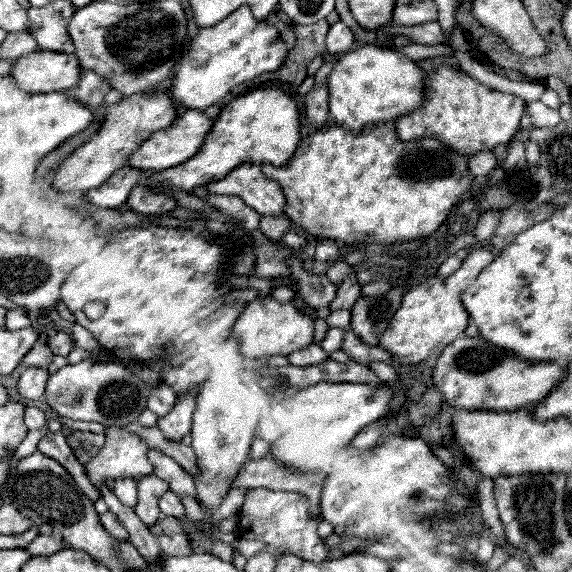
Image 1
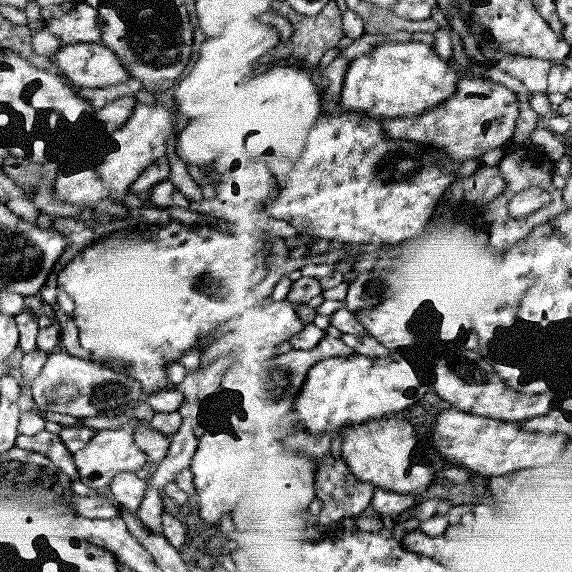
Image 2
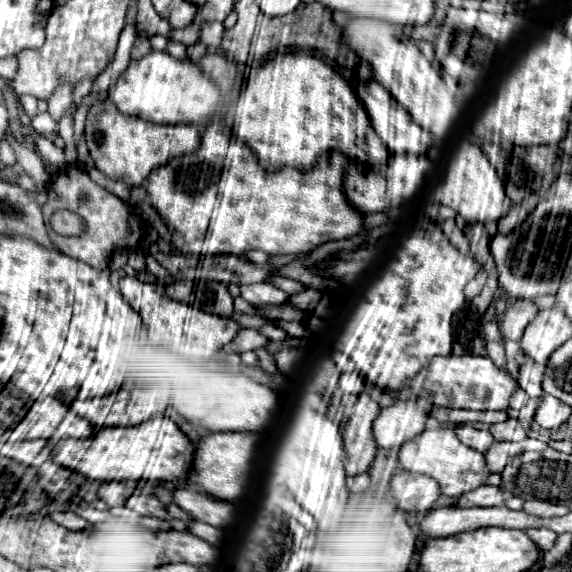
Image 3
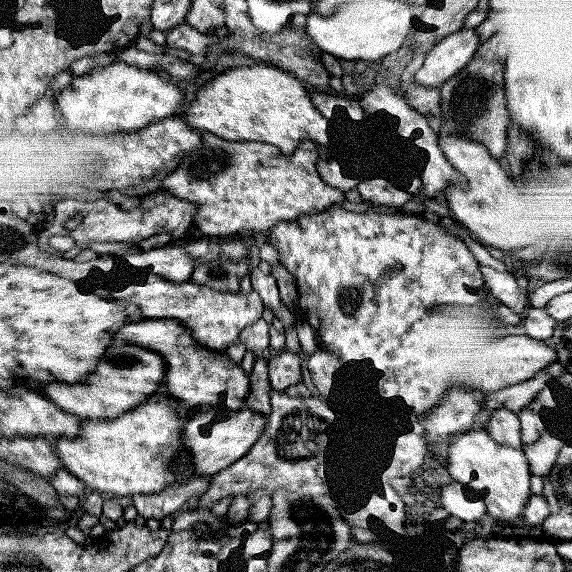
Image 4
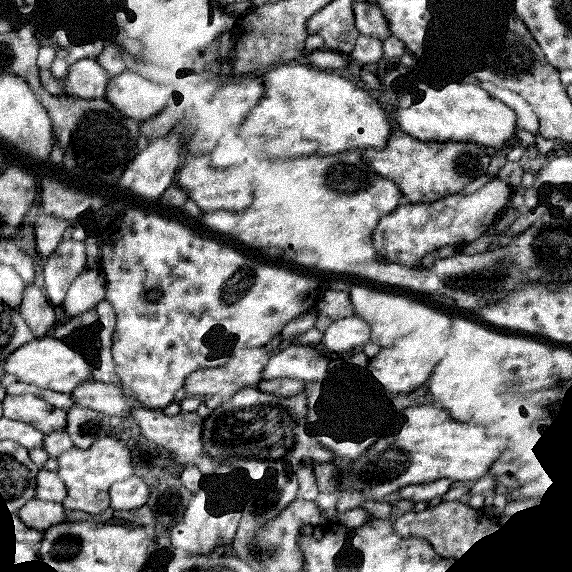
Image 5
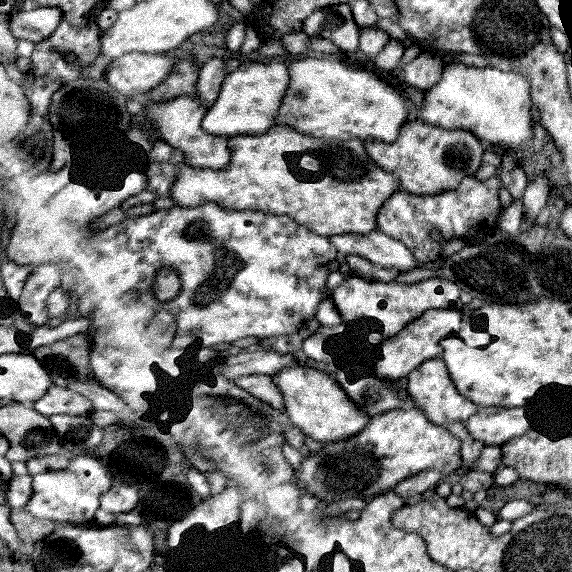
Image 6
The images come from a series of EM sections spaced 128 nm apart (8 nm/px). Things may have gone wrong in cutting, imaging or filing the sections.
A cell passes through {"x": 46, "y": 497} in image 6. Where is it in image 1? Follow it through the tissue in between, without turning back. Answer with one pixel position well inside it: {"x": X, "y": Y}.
{"x": 123, "y": 454}

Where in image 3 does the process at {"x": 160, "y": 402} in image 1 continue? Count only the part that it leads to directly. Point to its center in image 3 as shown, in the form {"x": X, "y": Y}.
{"x": 350, "y": 383}

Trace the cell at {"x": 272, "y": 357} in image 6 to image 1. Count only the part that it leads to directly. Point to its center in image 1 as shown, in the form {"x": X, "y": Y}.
{"x": 315, "y": 355}

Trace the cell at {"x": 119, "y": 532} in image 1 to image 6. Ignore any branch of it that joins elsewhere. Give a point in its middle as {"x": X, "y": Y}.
{"x": 21, "y": 487}

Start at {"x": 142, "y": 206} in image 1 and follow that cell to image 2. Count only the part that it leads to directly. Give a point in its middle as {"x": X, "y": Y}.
{"x": 165, "y": 197}

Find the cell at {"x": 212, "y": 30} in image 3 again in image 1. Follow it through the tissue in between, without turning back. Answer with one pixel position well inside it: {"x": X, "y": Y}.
{"x": 339, "y": 40}

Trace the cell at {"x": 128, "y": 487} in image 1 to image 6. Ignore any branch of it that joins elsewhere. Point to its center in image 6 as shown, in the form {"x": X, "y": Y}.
{"x": 120, "y": 499}

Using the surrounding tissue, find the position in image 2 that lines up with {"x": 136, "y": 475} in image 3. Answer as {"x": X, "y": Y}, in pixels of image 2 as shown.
{"x": 456, "y": 471}

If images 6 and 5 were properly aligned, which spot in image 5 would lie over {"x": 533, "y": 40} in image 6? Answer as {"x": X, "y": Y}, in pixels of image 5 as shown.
{"x": 535, "y": 70}

